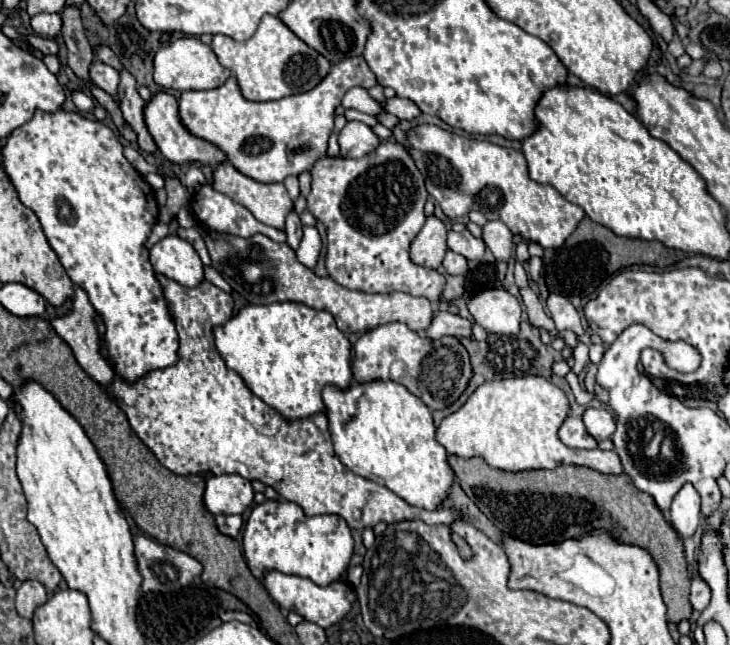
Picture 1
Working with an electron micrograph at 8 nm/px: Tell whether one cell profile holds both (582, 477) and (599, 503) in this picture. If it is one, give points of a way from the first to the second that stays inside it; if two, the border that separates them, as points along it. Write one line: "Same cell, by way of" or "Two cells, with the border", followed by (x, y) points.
Same cell, by way of (594, 489)

